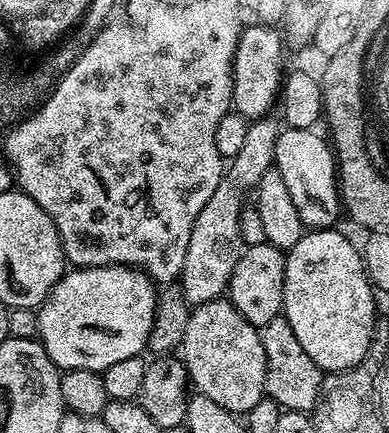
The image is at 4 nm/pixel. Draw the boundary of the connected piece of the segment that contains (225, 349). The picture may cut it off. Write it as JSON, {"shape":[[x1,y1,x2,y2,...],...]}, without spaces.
{"shape":[[227,298,211,300,205,304,197,304,191,309,186,322,186,334,178,349,188,371,188,379,199,395,210,398,210,402,218,402,225,410,233,414,247,414,260,400,265,399,264,379,266,378,266,350,262,350,260,329,255,328]]}

